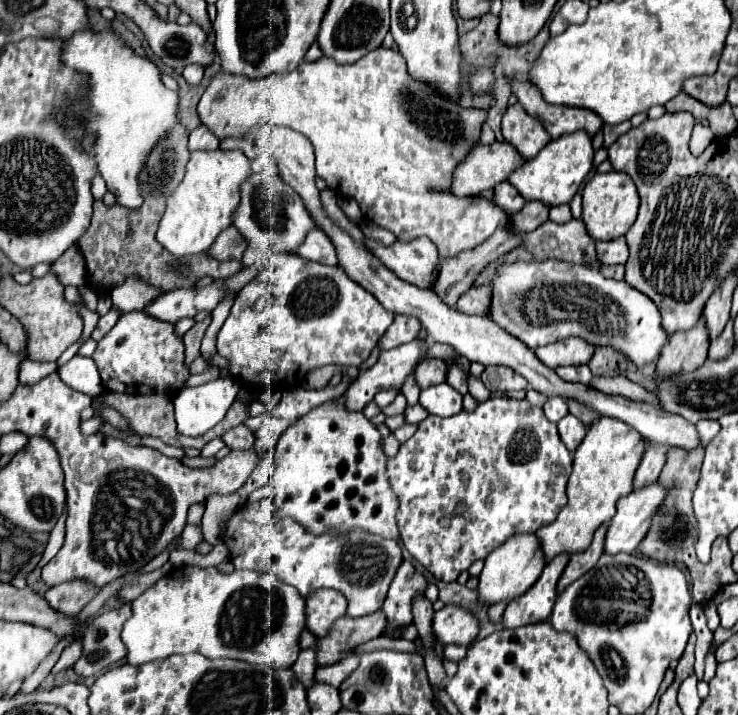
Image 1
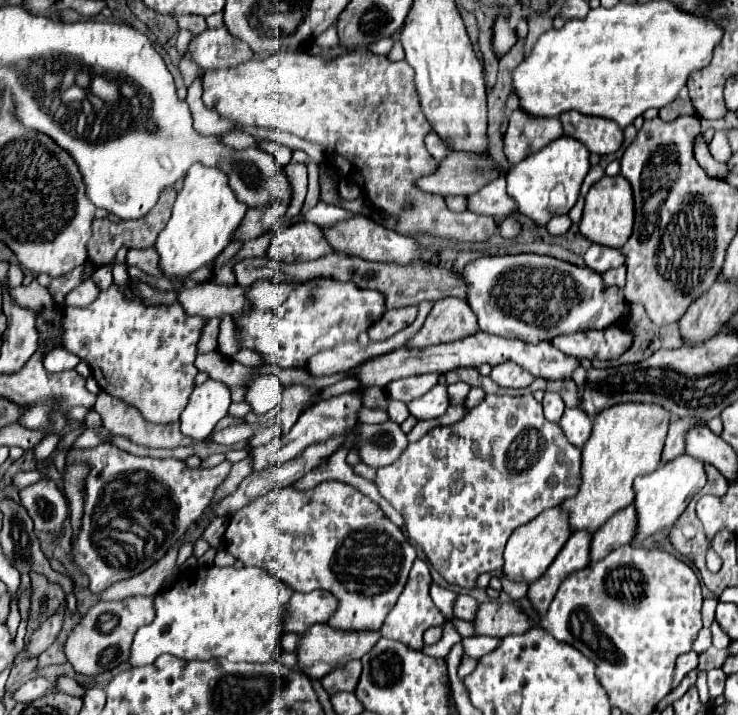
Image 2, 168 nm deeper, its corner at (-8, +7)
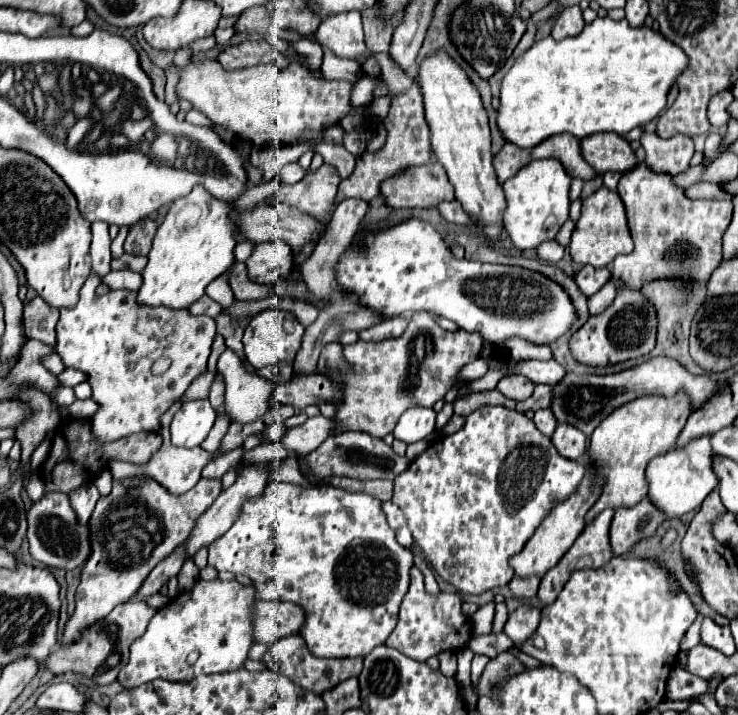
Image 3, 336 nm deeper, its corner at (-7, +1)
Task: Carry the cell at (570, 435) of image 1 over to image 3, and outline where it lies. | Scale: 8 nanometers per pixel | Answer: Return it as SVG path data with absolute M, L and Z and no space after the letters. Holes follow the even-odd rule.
M567 423L557 425L555 433L551 435L551 441L553 441L555 449L559 451L559 455L563 455L565 459L579 461L587 453L587 437L579 429L575 429Z

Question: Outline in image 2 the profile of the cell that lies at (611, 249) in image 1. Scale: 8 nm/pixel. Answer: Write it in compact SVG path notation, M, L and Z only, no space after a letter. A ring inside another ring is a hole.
M592 243L588 247L588 251L584 253L584 261L590 269L594 269L598 273L604 273L612 267L624 265L624 253L620 253L620 249L608 249L606 245Z

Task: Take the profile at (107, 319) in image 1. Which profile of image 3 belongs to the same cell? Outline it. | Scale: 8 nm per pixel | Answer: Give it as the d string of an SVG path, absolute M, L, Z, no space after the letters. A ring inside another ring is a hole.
M91 223L91 233L93 233L93 241L91 241L91 259L93 259L93 271L101 277L105 277L109 273L109 261L111 261L111 239L109 239L109 225L107 223Z

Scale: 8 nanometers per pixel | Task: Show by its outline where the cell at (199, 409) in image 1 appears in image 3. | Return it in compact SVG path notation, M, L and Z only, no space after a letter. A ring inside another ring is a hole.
M209 399L183 403L169 427L171 443L175 447L187 447L187 449L201 445L201 441L209 435L215 417L217 413L211 407Z

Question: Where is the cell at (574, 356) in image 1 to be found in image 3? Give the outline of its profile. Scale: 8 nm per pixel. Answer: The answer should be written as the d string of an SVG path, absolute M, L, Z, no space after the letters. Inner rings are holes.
M621 289L617 291L615 301L595 317L589 317L587 323L571 337L569 347L571 355L583 363L583 365L593 365L593 367L605 367L605 365L615 365L627 359L637 359L653 351L657 339L657 315L655 307L643 299L641 291L627 291Z

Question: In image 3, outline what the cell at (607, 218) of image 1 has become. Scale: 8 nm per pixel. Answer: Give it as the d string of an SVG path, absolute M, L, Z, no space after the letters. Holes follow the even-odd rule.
M601 187L591 197L583 201L581 217L575 223L575 231L571 235L569 251L575 263L581 265L593 265L593 267L607 267L613 263L617 255L631 253L633 251L633 239L627 227L627 215L623 201L615 191L609 191L607 187Z

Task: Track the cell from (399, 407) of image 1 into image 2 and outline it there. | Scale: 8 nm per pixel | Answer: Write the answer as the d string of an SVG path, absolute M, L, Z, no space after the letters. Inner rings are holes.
M390 401L390 405L388 405L388 415L390 415L390 421L402 423L410 413L408 413L406 403L402 403L402 401Z

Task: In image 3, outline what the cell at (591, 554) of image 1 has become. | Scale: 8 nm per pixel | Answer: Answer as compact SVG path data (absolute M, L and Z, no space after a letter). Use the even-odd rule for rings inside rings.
M651 499L639 501L635 507L621 507L615 511L613 523L611 523L611 547L615 555L621 555L629 551L639 539L655 533L655 529L665 521L667 517L663 511L659 511Z

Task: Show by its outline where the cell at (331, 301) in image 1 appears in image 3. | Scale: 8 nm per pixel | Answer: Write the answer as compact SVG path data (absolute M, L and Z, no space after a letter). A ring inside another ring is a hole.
M265 309L265 311L257 313L251 319L251 323L245 327L245 335L243 335L245 357L255 369L263 369L267 365L277 365L281 361L291 363L295 359L299 347L301 347L303 333L305 333L305 329L301 327L301 323L289 311Z

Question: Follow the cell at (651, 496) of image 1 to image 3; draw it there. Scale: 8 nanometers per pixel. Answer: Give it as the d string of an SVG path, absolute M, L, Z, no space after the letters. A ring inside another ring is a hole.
M703 435L693 439L689 445L673 445L665 453L657 455L647 467L649 481L649 497L651 501L667 513L667 517L681 517L689 511L701 507L703 499L717 487L719 477L713 471L713 455L717 455L711 447L711 435Z

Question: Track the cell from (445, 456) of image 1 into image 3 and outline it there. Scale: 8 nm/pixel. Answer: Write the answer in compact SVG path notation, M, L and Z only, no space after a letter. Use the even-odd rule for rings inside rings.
M489 405L471 413L457 433L433 441L429 449L395 479L391 501L405 513L415 543L423 549L423 555L433 563L441 579L461 593L479 595L507 585L513 579L509 559L523 549L547 513L567 499L581 479L583 463L561 457L551 439L539 435L527 415Z

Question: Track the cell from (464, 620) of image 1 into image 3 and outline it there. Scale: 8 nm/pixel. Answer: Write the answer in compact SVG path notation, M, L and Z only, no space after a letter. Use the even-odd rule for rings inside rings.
M525 603L525 605L521 605L517 611L513 611L509 615L507 625L505 625L503 631L515 643L523 643L537 631L539 619L541 619L541 607Z

